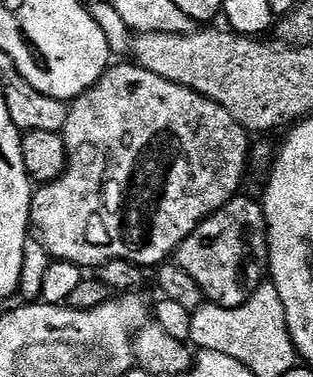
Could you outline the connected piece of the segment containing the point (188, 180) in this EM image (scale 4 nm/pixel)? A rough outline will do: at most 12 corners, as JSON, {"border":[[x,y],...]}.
{"border":[[137,64],[69,103],[30,220],[51,259],[157,268],[251,135]]}

